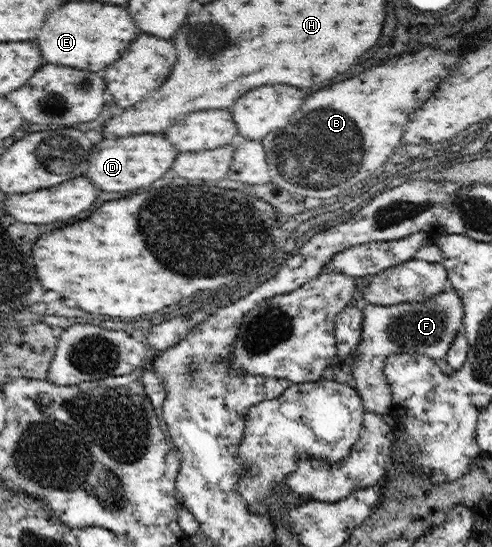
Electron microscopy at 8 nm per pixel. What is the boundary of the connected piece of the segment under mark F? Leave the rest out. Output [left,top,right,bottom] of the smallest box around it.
[351,291,465,416]

